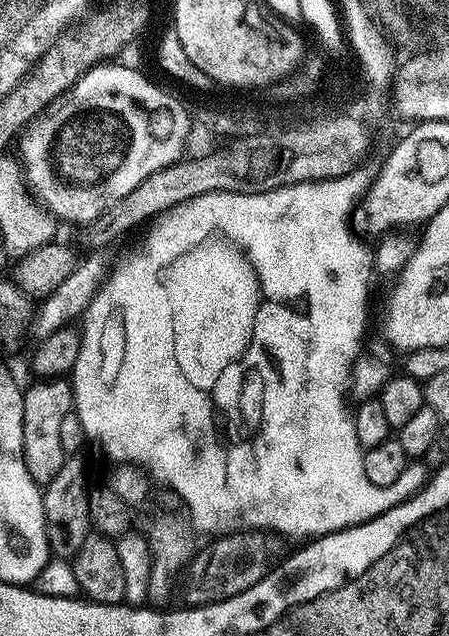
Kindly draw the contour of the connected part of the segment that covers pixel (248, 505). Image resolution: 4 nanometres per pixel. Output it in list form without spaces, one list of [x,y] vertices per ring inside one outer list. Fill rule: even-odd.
[[[354,167],[335,180],[309,180],[306,184],[289,184],[267,192],[208,192],[180,202],[145,229],[146,237],[135,252],[128,253],[115,268],[113,265],[81,317],[82,345],[72,373],[73,411],[77,412],[87,437],[95,439],[112,459],[118,460],[114,462],[142,465],[155,477],[158,475],[169,491],[186,500],[190,515],[201,531],[203,528],[213,534],[233,533],[243,527],[242,512],[250,512],[251,529],[271,530],[282,536],[321,538],[341,533],[393,510],[397,504],[407,503],[427,483],[427,465],[414,462],[392,486],[372,486],[364,475],[364,450],[356,442],[353,415],[344,412],[342,402],[349,370],[363,351],[366,299],[370,296],[370,275],[376,272],[371,245],[361,244],[350,229],[350,215],[367,195],[372,181],[372,172],[364,167]]]

